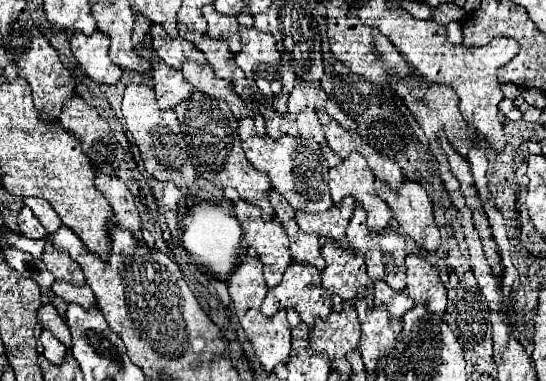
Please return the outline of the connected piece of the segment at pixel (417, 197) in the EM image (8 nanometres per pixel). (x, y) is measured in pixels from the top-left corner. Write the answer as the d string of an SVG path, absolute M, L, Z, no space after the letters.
M376 179L376 193L388 203L398 221L398 231L410 235L426 249L436 249L441 235L432 217L432 201L418 181L404 179L400 189L388 189L384 181Z

